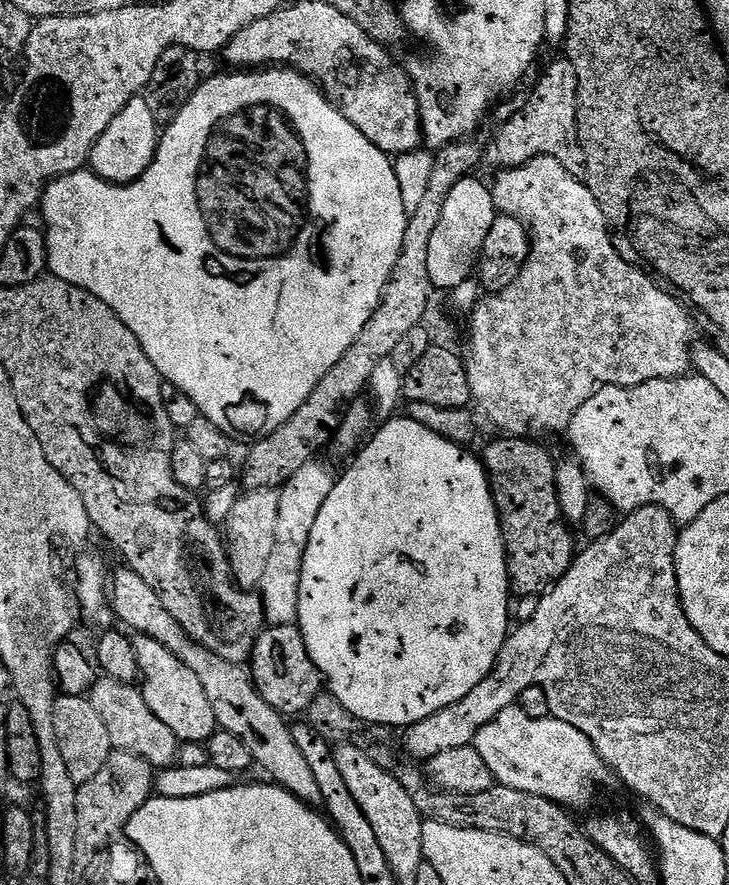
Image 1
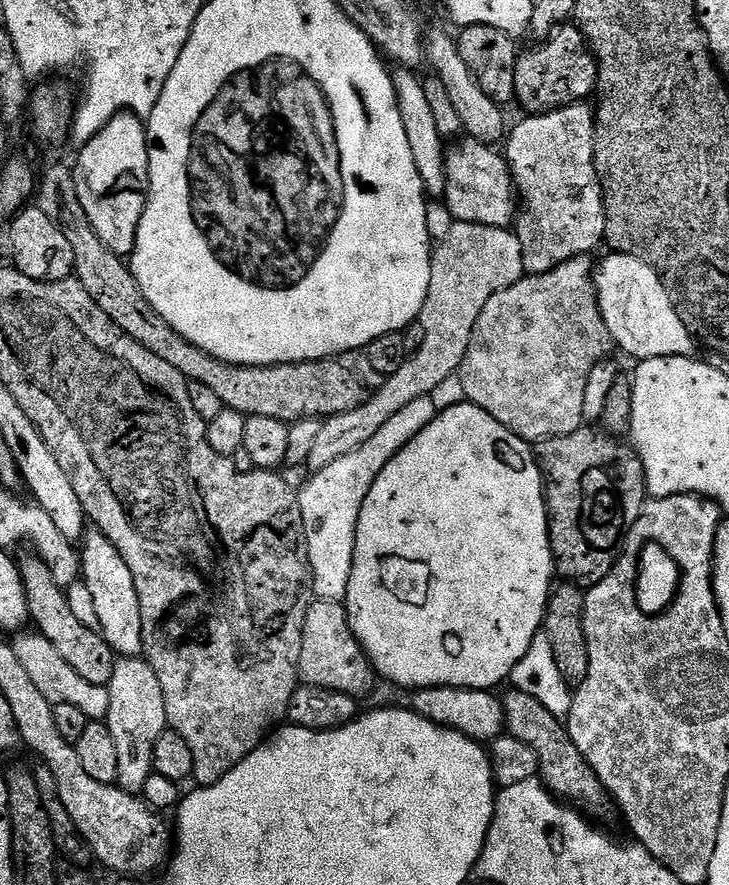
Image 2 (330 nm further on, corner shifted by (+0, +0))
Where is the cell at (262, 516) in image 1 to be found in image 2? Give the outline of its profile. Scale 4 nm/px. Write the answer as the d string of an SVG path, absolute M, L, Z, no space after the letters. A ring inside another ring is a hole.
M456 222L451 226L453 228L441 238L440 244L438 240L432 254L430 290L419 319L426 330L422 346L409 355L402 370L387 377L381 383L384 385L369 395L366 403L323 421L322 431L310 449L309 469L325 468L330 466L330 462L338 462L338 458L358 450L358 446L378 434L379 428L390 422L398 410L410 406L410 402L418 398L431 396L446 378L459 373L460 363L466 358L466 350L470 346L470 334L474 334L478 314L482 314L482 306L486 306L496 292L525 279L522 248L515 231L470 222Z

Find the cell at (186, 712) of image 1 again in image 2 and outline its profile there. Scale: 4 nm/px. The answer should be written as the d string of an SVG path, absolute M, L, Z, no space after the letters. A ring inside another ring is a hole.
M95 530L85 531L79 554L82 583L86 590L90 590L90 594L94 594L94 611L98 614L100 635L117 657L140 656L144 651L142 610L138 606L138 590L134 586L134 574L130 574L130 566L122 562L110 538Z

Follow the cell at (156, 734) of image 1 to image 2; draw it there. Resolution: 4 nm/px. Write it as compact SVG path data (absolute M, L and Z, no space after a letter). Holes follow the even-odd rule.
M24 630L11 641L11 645L14 654L18 654L18 662L22 662L22 667L30 673L34 686L38 686L38 691L51 704L66 702L69 706L79 706L87 714L89 721L107 721L110 710L110 694L107 687L86 682L86 678L82 678L78 670L74 670L74 666L70 666L70 662L66 662L66 658L62 658L58 650L54 650L54 645L46 637L35 630Z

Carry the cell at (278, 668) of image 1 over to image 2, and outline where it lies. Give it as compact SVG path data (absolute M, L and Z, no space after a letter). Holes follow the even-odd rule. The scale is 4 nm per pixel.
M313 599L309 606L302 634L300 678L304 684L338 690L357 698L368 696L375 690L378 673L364 653L364 647L350 630L348 610L341 601Z

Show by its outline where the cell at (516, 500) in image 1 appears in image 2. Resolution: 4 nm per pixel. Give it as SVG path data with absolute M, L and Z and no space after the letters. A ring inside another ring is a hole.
M581 426L574 434L552 436L535 445L536 462L544 475L544 499L548 505L548 533L554 568L565 581L577 586L597 584L616 565L628 532L644 510L648 487L642 458L631 443L596 426Z

